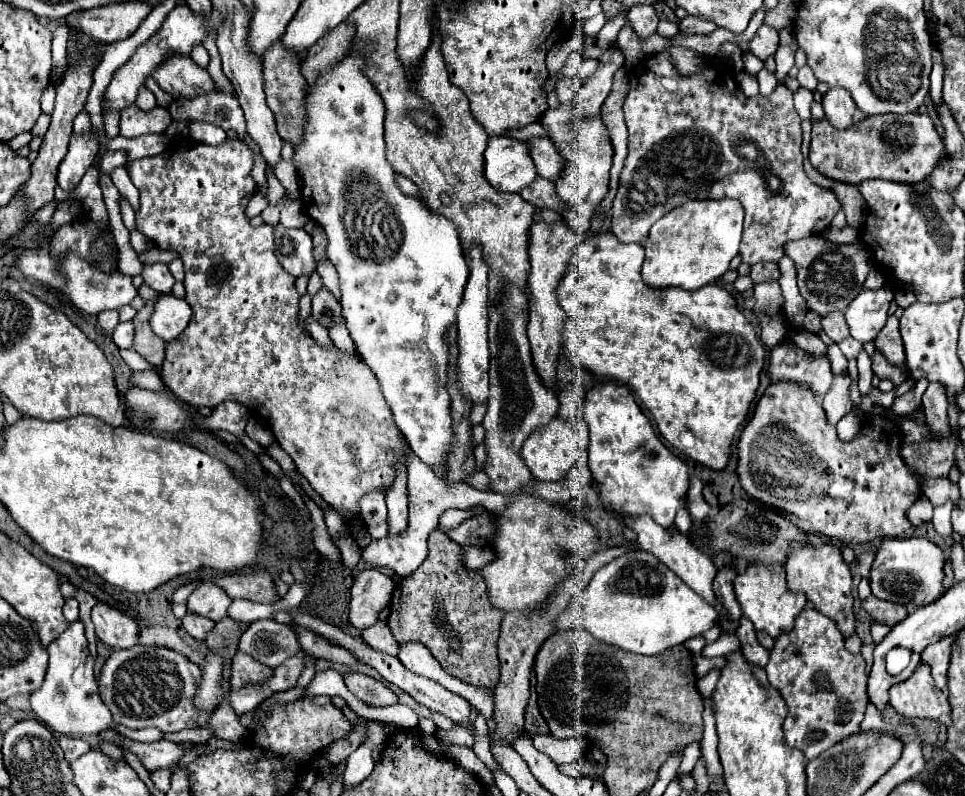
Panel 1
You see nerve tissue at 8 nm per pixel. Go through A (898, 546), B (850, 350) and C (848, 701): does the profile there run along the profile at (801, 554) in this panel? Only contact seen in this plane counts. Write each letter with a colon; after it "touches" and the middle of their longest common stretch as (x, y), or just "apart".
A: apart
B: apart
C: touches (829, 619)

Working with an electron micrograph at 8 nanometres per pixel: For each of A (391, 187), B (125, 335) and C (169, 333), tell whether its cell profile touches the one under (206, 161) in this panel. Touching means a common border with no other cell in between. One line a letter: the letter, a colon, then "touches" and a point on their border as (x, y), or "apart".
A: touches (384, 397)
B: apart
C: touches (189, 320)

